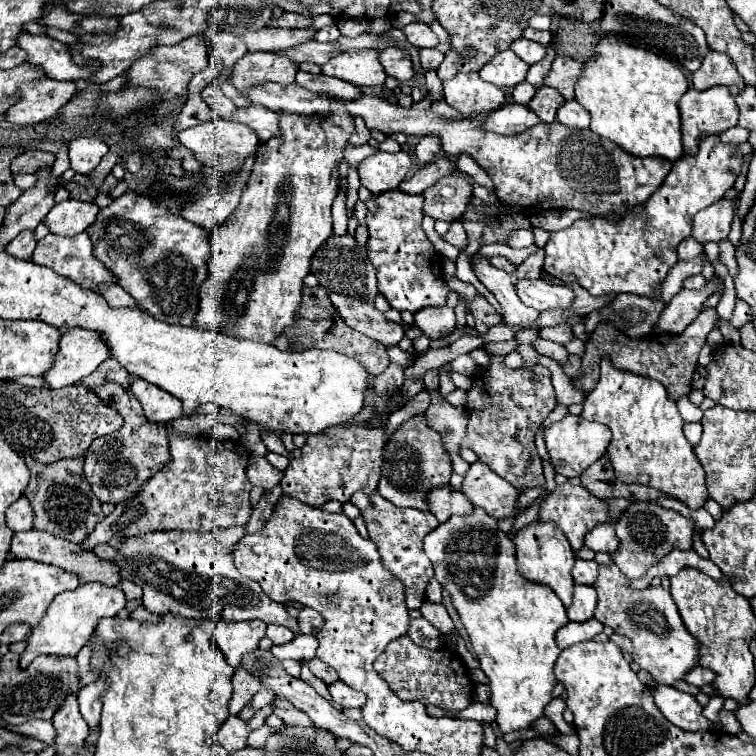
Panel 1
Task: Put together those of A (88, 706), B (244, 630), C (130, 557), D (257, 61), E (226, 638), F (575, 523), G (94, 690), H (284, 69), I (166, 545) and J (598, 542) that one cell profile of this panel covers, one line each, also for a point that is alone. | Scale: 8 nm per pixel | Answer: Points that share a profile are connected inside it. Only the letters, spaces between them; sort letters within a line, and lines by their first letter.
A G
B E
C I
D H
F
J

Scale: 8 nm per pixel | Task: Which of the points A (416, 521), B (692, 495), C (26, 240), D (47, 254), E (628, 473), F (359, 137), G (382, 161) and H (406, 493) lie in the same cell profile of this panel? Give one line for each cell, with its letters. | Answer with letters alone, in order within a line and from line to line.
A
B E
C
D
F
G
H

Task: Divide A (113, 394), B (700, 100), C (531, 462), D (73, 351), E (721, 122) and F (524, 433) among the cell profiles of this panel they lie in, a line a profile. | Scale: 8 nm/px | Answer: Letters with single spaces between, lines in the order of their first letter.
A
B E
C F
D

